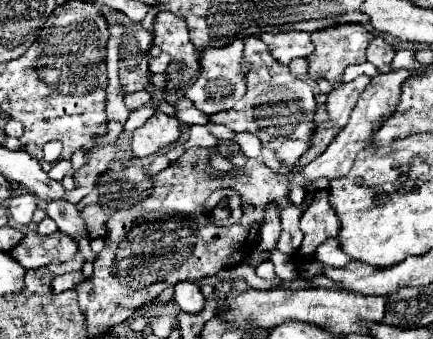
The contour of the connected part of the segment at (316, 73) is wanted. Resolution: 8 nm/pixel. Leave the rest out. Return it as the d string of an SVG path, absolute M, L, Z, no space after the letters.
M344 23L344 25L336 25L336 27L328 27L328 29L320 29L312 33L312 41L316 45L314 53L308 57L310 69L308 69L308 77L324 77L330 83L334 81L342 81L342 73L348 65L356 65L356 63L364 63L364 51L368 47L368 41L372 39L372 31L368 31L364 25L358 23Z

